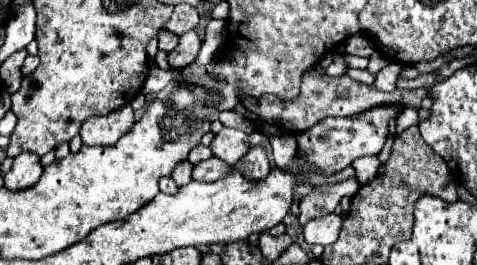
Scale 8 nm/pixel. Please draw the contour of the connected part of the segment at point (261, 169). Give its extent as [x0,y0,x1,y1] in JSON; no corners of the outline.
[234,145,270,179]

